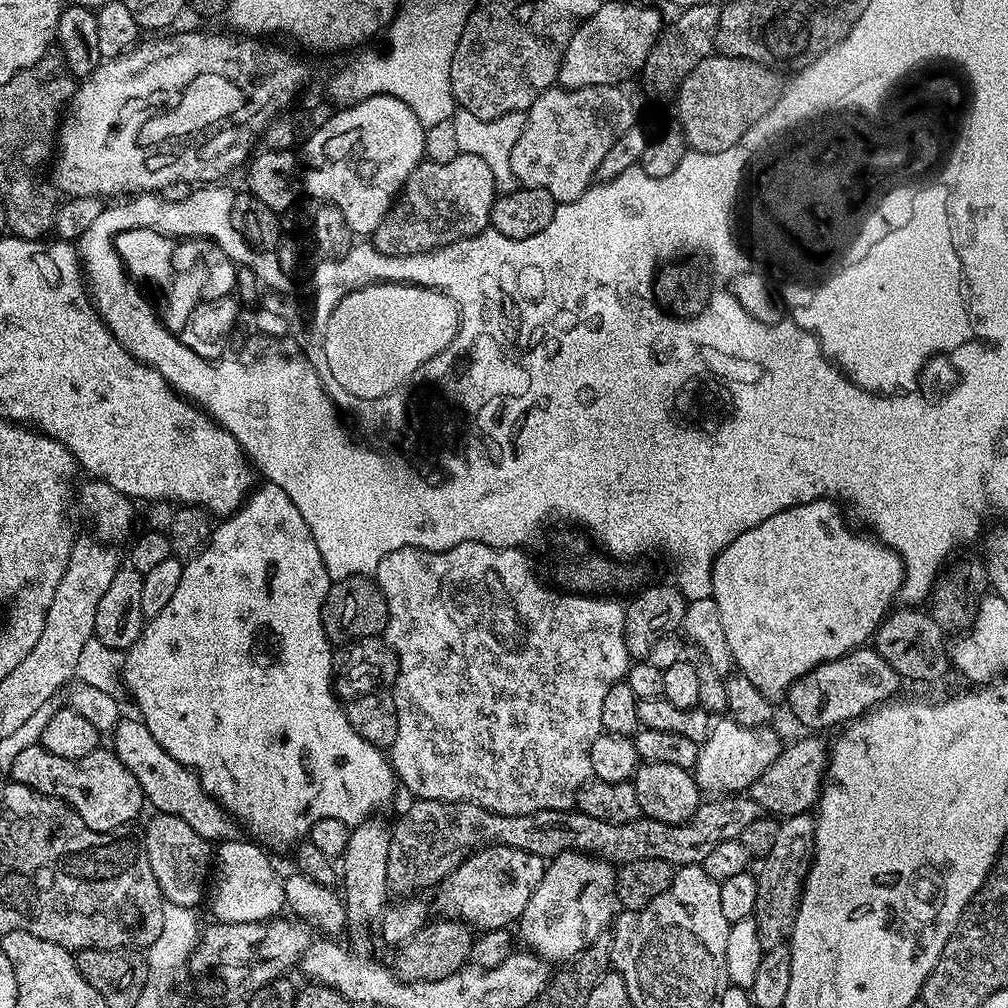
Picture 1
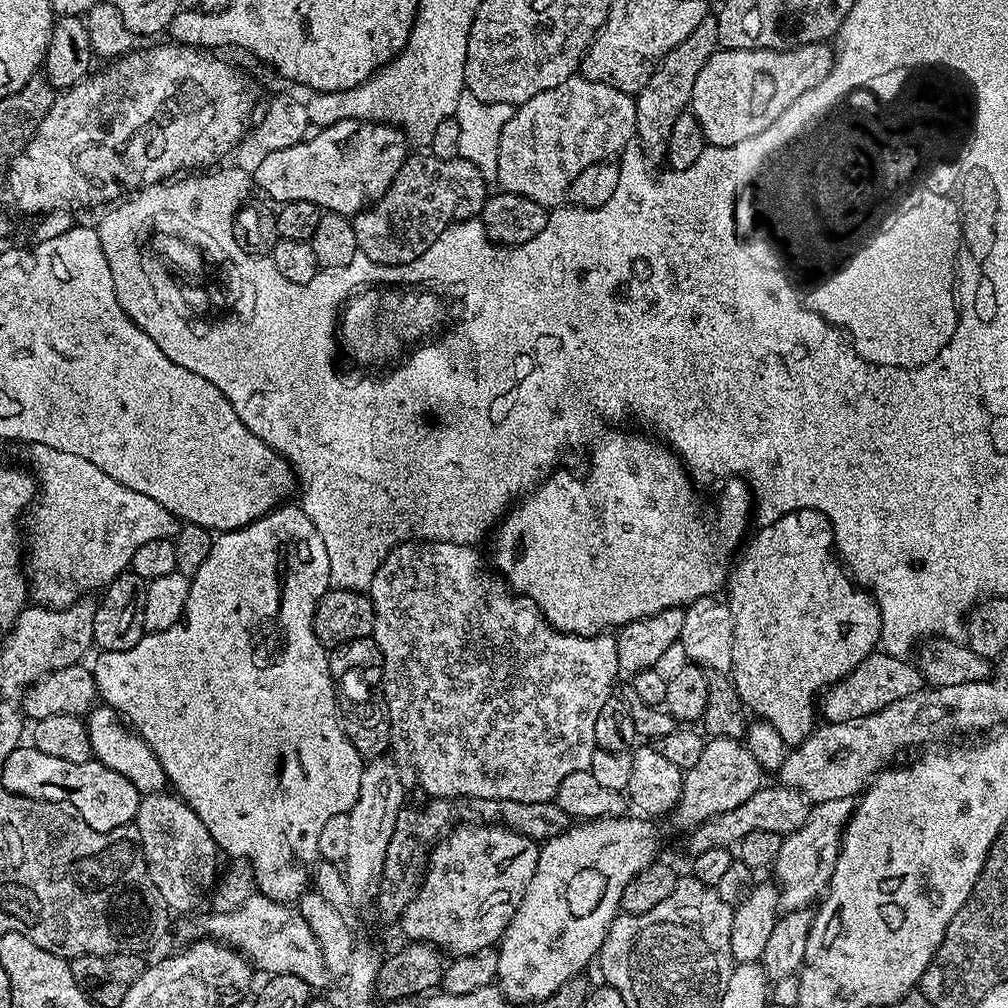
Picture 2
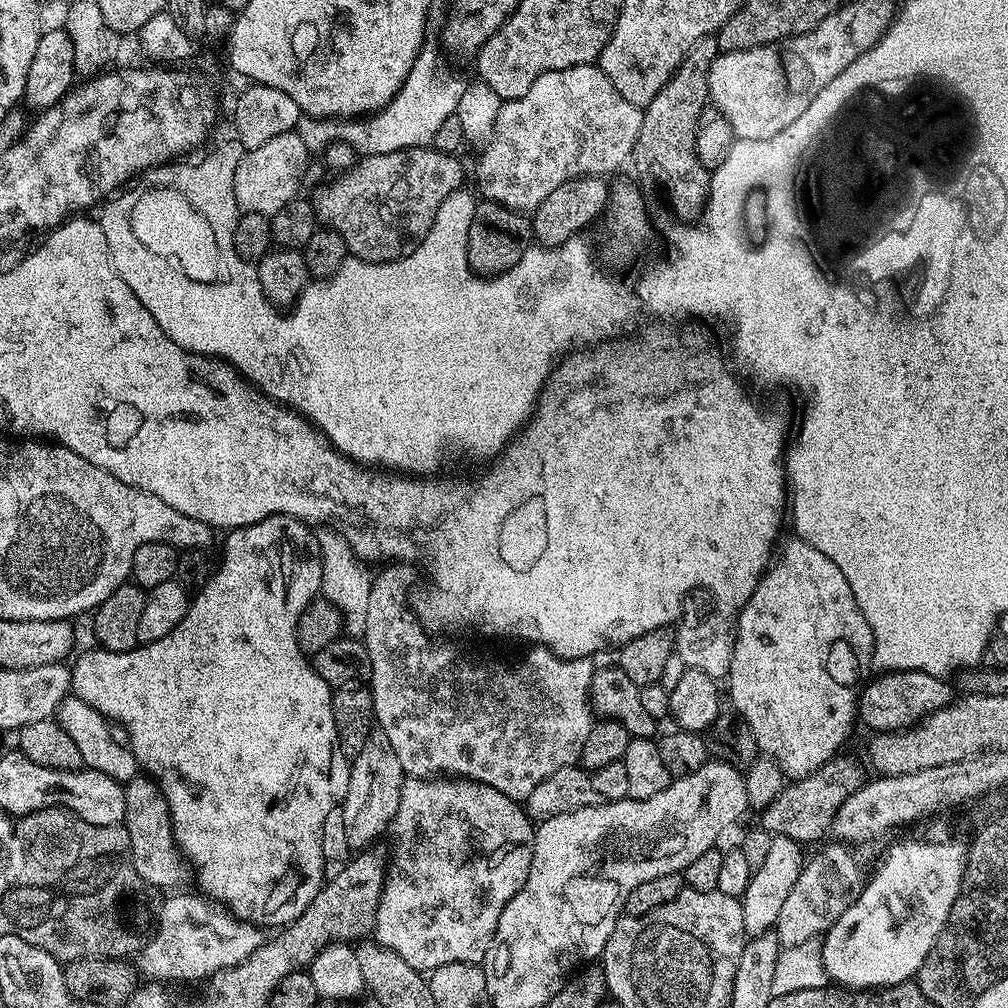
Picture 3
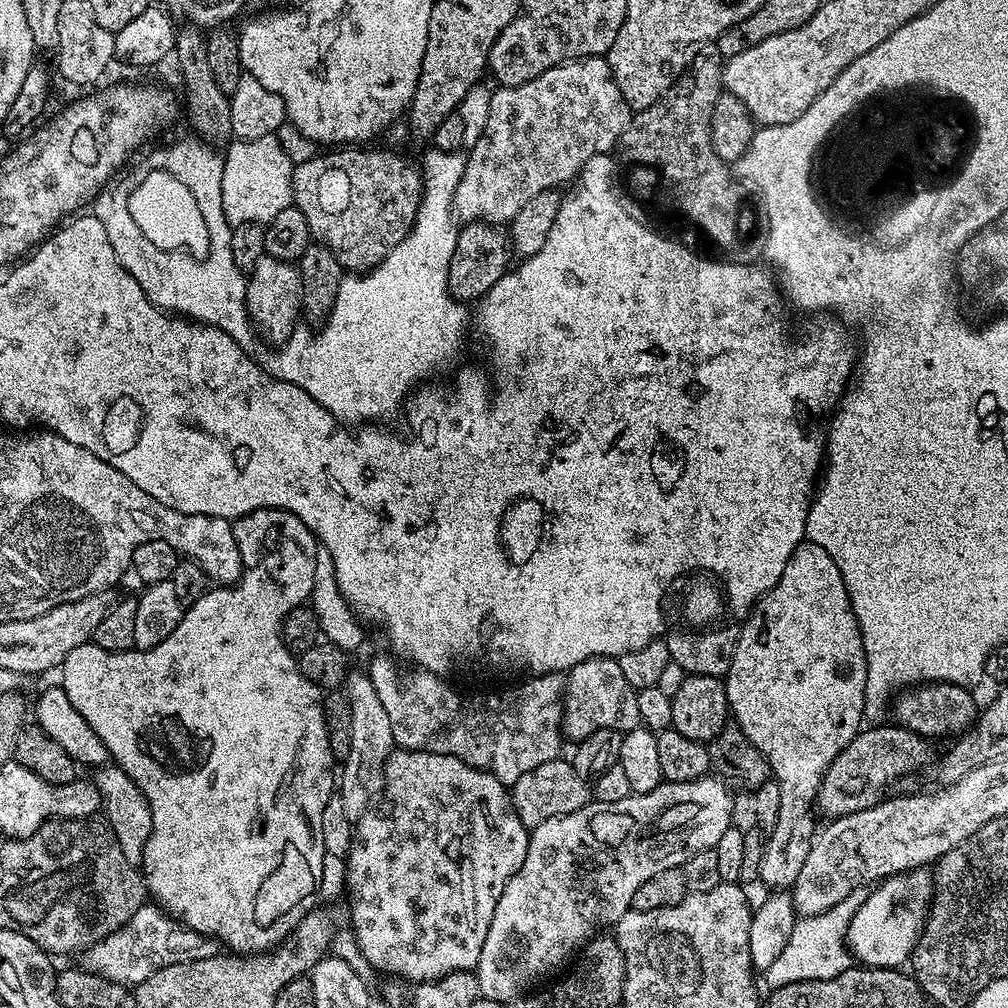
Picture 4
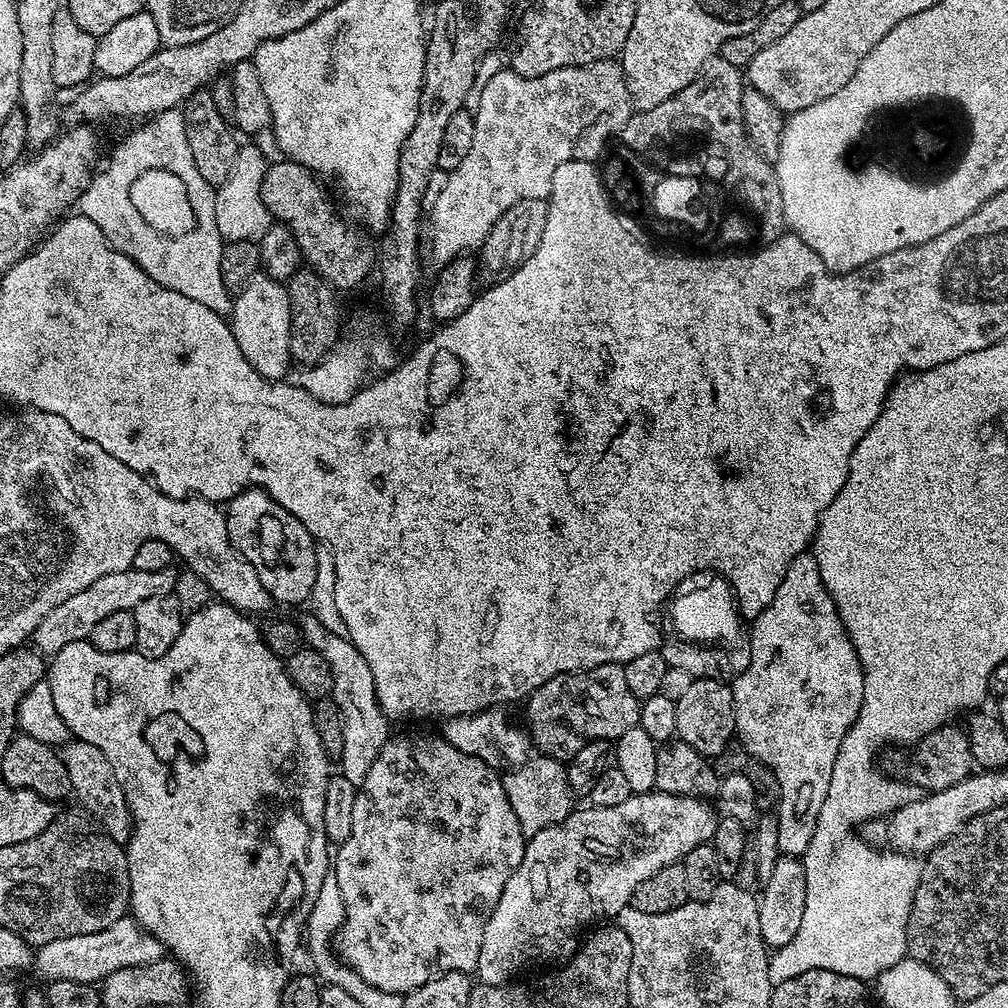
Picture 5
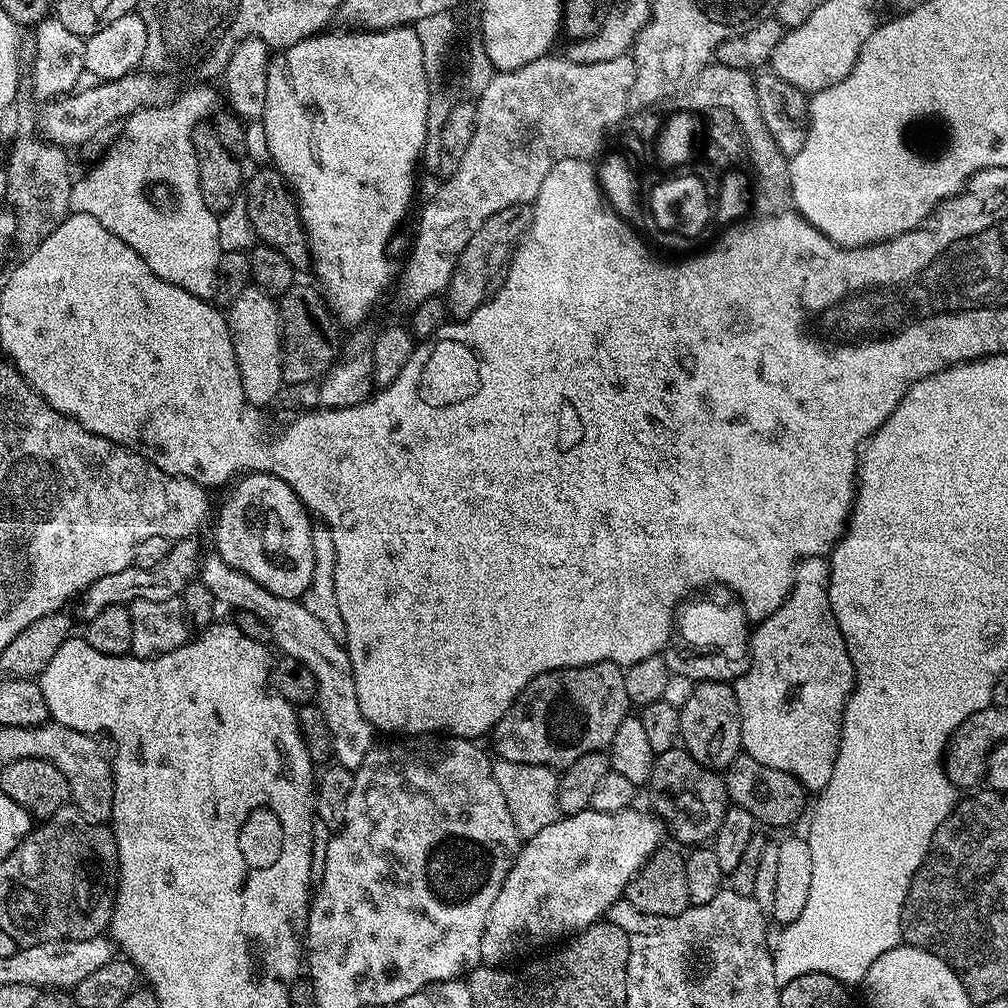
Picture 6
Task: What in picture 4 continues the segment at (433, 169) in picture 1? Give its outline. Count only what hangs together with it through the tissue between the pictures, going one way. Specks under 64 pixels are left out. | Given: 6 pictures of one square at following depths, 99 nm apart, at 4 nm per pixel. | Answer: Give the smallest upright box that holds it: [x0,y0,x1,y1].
[292,146,424,274]

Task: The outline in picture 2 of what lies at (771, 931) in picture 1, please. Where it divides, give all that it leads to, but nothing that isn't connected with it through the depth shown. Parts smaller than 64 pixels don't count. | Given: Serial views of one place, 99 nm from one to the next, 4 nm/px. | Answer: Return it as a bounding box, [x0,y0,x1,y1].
[774,798,853,912]

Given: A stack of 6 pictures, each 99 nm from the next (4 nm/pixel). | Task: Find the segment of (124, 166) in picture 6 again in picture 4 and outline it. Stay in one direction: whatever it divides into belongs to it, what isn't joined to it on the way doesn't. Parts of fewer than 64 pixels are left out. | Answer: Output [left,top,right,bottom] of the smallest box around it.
[94,139,258,350]

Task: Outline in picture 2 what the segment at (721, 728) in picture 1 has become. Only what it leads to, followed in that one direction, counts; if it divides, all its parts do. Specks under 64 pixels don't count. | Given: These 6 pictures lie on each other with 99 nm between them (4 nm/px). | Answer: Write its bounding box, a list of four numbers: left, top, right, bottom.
[674,736,762,830]

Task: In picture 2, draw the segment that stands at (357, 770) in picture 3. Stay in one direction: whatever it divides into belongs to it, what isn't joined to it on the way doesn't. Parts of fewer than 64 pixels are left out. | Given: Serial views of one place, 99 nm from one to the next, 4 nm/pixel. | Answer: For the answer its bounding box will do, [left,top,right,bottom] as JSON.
[342,755,406,902]

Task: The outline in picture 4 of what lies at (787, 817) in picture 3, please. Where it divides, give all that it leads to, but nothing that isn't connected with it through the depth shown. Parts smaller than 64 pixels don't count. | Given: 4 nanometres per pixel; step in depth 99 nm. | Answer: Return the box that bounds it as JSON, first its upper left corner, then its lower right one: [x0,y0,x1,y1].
[816,722,932,821]

